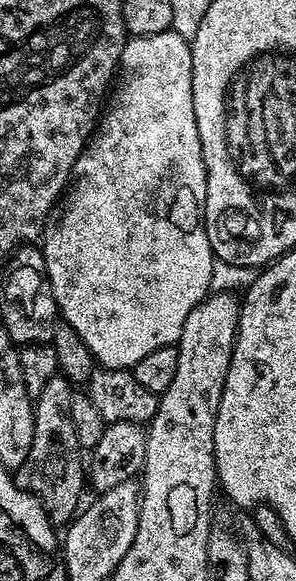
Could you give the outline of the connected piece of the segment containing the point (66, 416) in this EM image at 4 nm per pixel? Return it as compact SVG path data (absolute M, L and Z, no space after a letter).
M56 374L33 400L34 428L32 445L26 460L17 468L16 479L30 494L35 495L46 510L51 524L69 524L74 519L82 499L82 486L86 487L87 472L84 470L84 449L76 441L76 425L72 422L72 397L76 393L71 383Z

